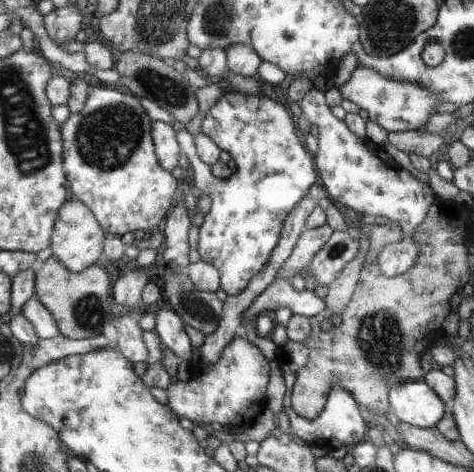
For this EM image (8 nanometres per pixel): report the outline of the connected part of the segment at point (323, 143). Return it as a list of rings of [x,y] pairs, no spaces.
[[[315,88],[307,91],[298,104],[303,111],[303,115],[311,124],[317,126],[318,154],[315,154],[315,166],[318,166],[320,181],[325,186],[328,197],[345,206],[356,210],[360,216],[371,214],[371,216],[385,216],[387,220],[399,222],[403,234],[413,234],[414,230],[425,220],[429,204],[435,198],[435,192],[428,183],[419,181],[409,170],[401,167],[383,147],[368,138],[358,137],[348,129],[348,126],[339,120],[330,110],[330,106],[325,103],[325,93]]]

